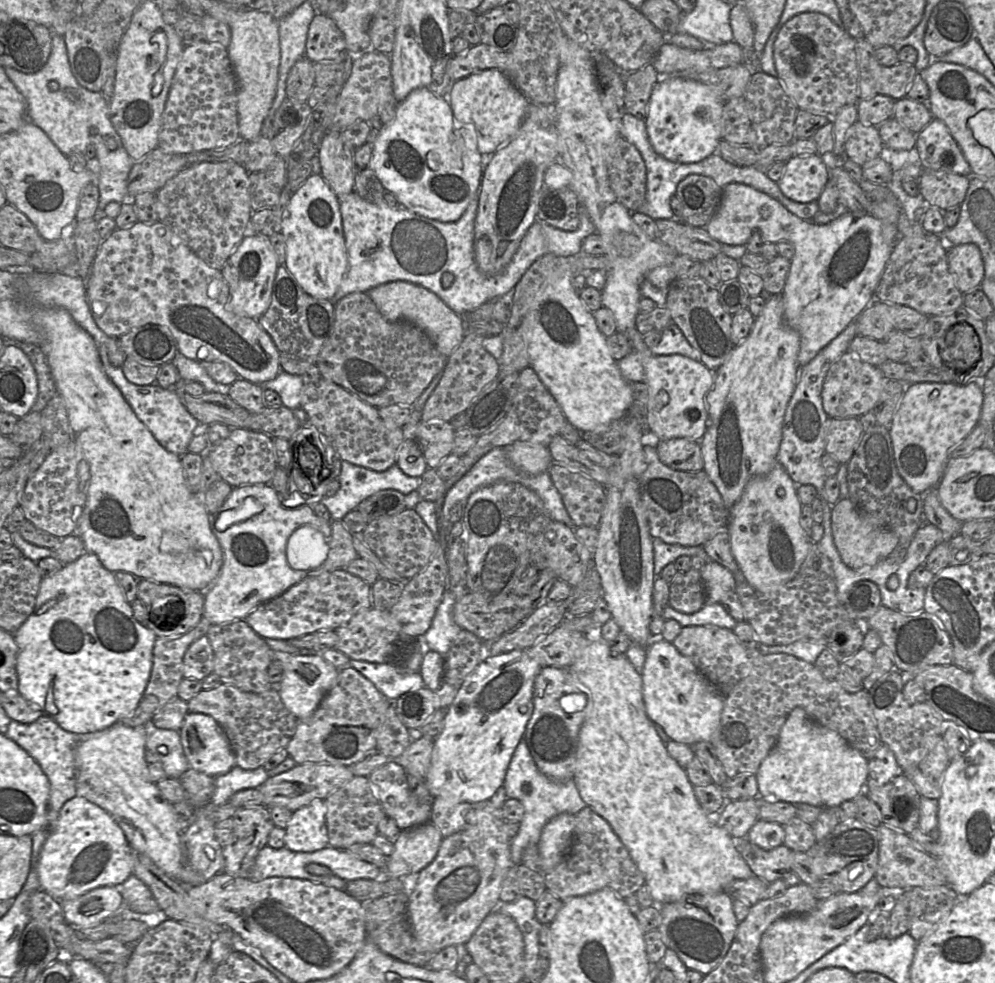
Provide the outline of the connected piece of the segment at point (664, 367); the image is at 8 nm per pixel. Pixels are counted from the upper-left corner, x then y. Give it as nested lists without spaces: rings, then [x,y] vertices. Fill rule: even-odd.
[[[635,327],[629,328],[628,337],[633,351],[639,355],[645,369],[648,386],[647,429],[660,441],[686,438],[700,441],[709,423],[706,396],[712,390],[715,373],[703,362],[679,354],[654,355],[644,343],[644,335]]]

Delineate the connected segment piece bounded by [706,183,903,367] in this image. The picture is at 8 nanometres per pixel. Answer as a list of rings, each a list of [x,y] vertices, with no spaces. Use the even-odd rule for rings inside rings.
[[[730,183],[724,187],[720,205],[706,225],[706,230],[721,244],[746,245],[754,234],[759,234],[764,244],[788,241],[794,246],[795,253],[781,295],[785,320],[800,336],[798,364],[803,367],[854,322],[875,296],[896,242],[903,237],[898,231],[898,219],[895,223],[884,222],[872,214],[853,214],[848,211],[828,224],[819,225],[812,220],[800,219],[778,200],[761,191],[745,184]]]

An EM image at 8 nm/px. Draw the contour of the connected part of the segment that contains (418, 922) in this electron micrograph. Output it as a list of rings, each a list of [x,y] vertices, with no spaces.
[[[489,800],[475,810],[475,823],[444,838],[435,859],[418,876],[417,884],[408,897],[408,915],[413,934],[422,947],[436,954],[447,946],[463,947],[485,917],[500,901],[503,879],[512,867],[511,838],[505,831],[501,809],[492,807]]]

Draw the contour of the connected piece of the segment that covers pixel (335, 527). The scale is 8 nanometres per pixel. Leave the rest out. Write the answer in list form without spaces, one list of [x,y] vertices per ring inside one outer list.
[[[341,520],[331,522],[331,541],[326,560],[316,569],[312,569],[309,576],[316,576],[323,572],[344,568],[358,556],[353,545],[353,533],[351,533]]]

